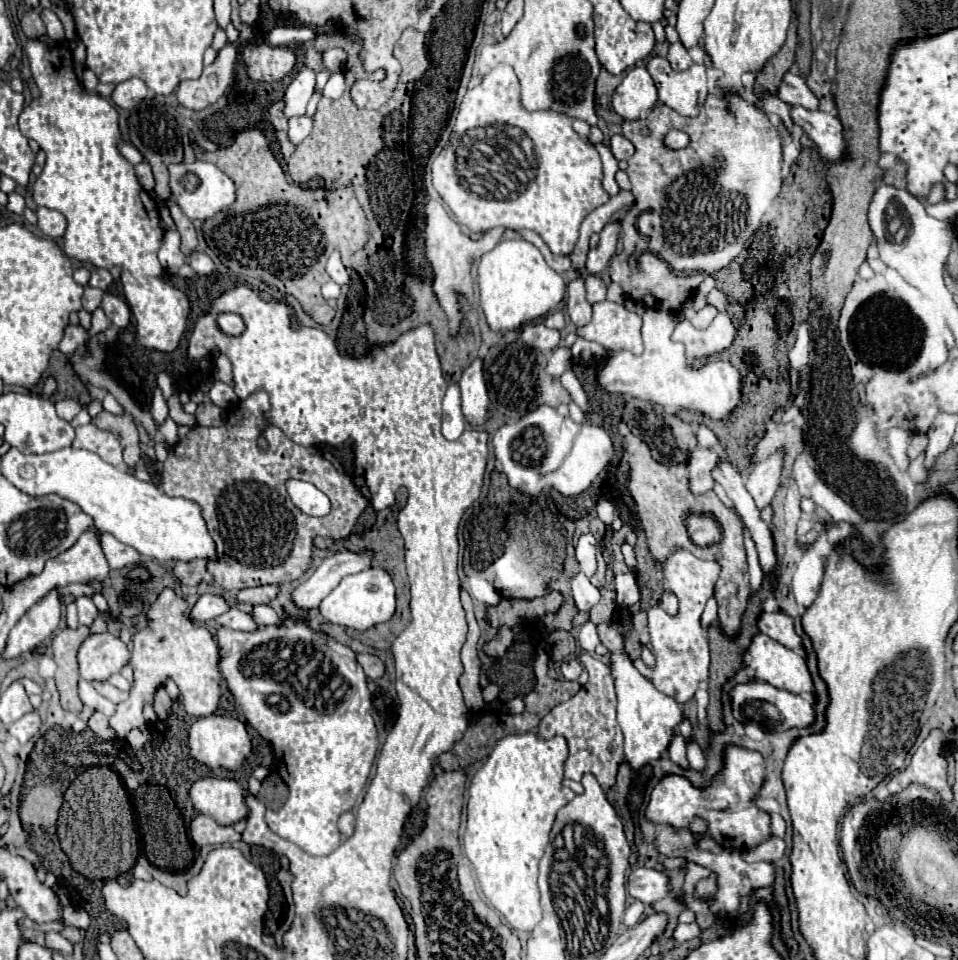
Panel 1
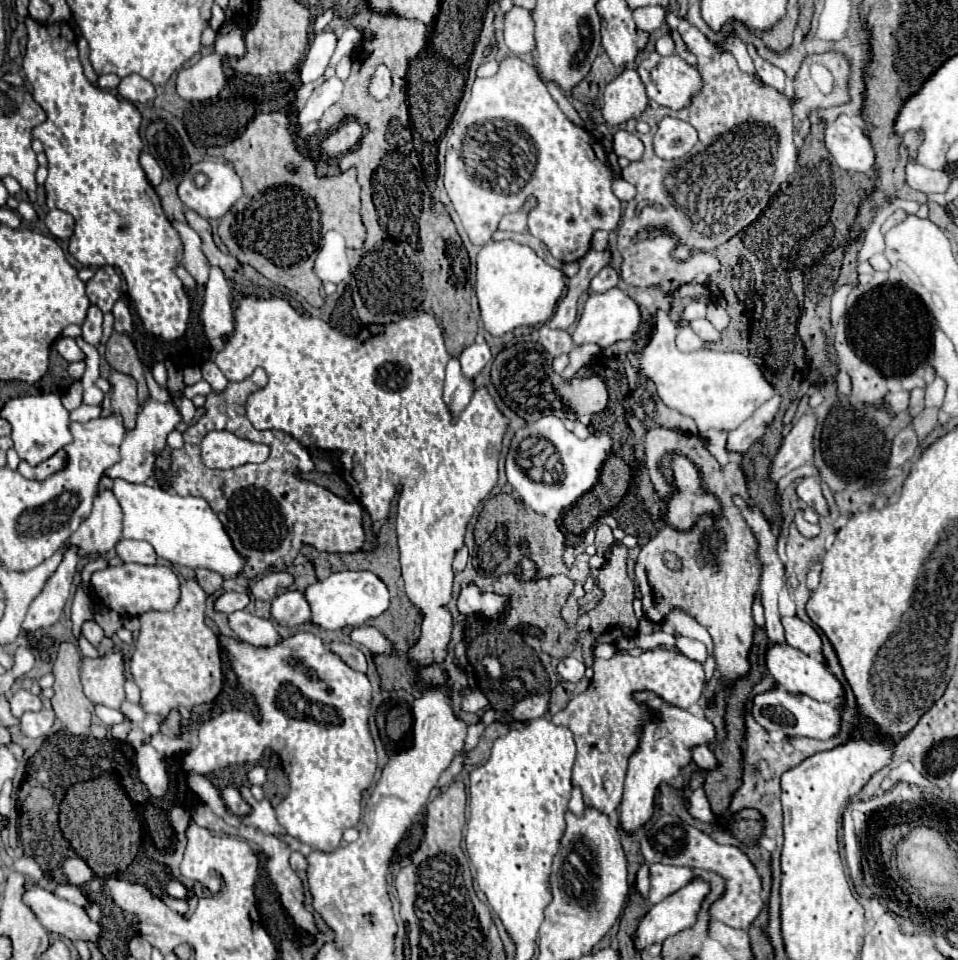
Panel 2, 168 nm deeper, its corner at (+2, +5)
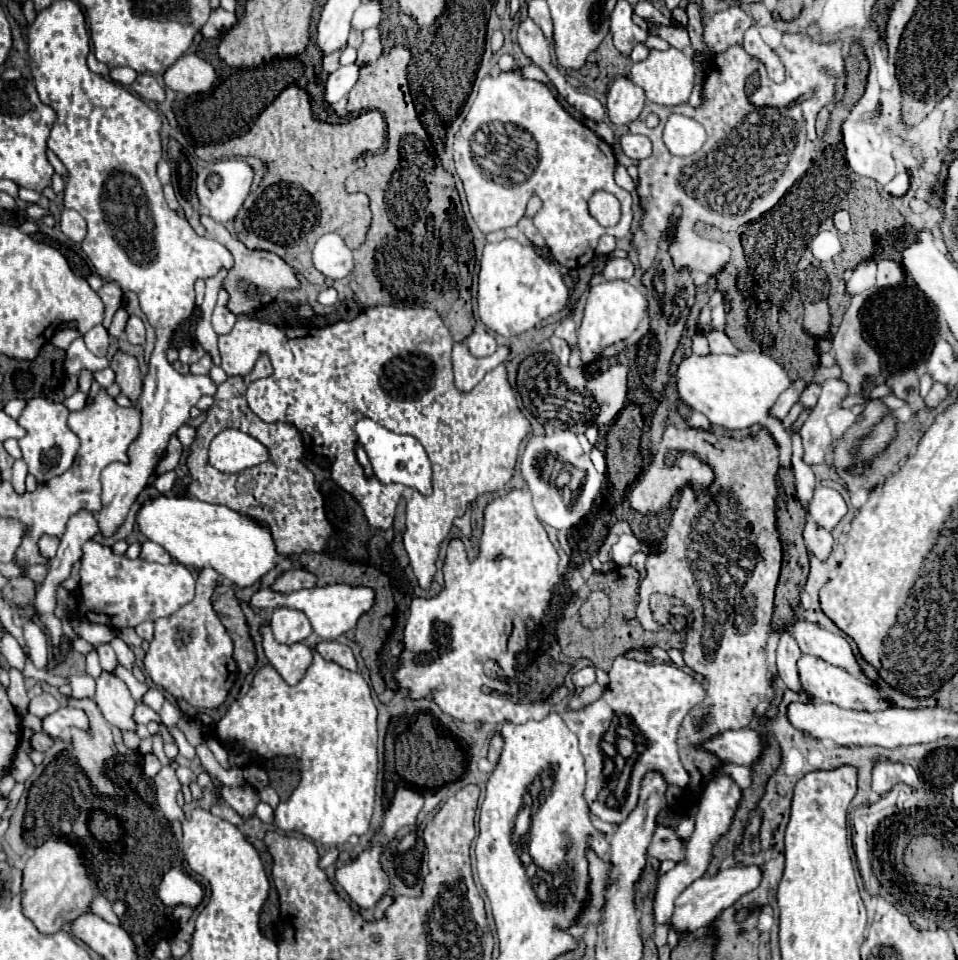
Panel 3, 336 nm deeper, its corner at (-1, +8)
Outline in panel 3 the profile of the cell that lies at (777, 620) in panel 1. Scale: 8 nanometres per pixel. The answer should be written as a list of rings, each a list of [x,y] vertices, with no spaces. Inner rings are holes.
[[[807,620],[793,622],[791,634],[795,636],[803,654],[817,656],[833,666],[841,666],[841,668],[849,670],[855,676],[863,676],[861,670],[857,668],[851,648],[843,636],[831,634],[829,630],[817,626],[813,622],[807,622]]]

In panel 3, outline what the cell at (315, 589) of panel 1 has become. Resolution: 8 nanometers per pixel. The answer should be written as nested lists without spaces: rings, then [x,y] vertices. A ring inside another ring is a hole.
[[[277,608],[271,616],[271,630],[275,634],[277,642],[293,644],[301,642],[311,634],[311,624],[301,610],[293,608]]]

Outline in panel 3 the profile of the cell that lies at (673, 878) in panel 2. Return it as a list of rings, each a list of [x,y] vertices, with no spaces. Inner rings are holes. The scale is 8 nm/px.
[[[715,776],[705,790],[701,792],[701,802],[699,802],[699,814],[697,814],[697,824],[695,824],[695,832],[691,834],[691,840],[687,844],[687,860],[679,862],[673,870],[665,872],[663,876],[657,878],[657,890],[655,890],[655,898],[653,898],[653,906],[655,906],[655,922],[657,924],[665,924],[673,912],[673,900],[697,878],[701,878],[709,866],[711,860],[711,848],[713,844],[721,838],[721,834],[725,834],[729,830],[731,818],[737,810],[737,804],[741,800],[741,788],[729,780],[727,776]]]

